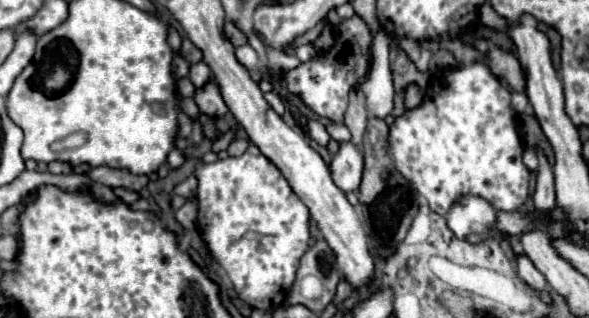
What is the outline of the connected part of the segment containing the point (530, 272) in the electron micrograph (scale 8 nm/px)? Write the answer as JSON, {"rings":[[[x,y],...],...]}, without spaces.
{"rings":[[[526,254],[516,256],[516,270],[522,280],[526,280],[532,288],[540,292],[540,298],[544,302],[550,302],[550,296],[546,292],[546,278],[542,276],[542,272],[538,272],[538,268],[534,268],[534,264],[530,264],[530,258]]]}

